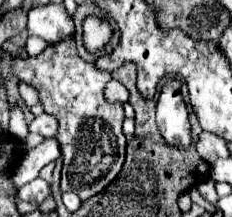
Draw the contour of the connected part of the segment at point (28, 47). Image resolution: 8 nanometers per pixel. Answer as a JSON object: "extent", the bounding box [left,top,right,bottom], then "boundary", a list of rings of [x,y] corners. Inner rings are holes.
{"extent":[25,36,48,56],"boundary":[[[30,36],[26,41],[25,50],[29,56],[36,56],[42,53],[46,47],[48,47],[46,41],[42,41],[39,37]]]}

